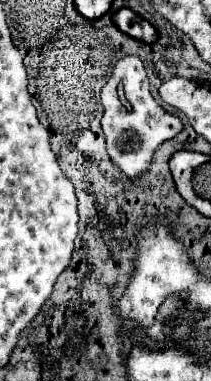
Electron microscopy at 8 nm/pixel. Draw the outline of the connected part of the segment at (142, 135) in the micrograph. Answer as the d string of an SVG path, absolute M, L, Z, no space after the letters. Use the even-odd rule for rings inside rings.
M127 55L117 61L111 79L101 89L101 103L105 107L101 129L105 133L107 153L113 161L113 165L119 167L119 171L127 179L141 179L141 175L149 169L153 153L157 147L169 139L173 139L181 129L181 121L175 115L169 115L149 93L149 79L143 67L143 61L139 57ZM119 95L127 95L127 107L121 103Z

